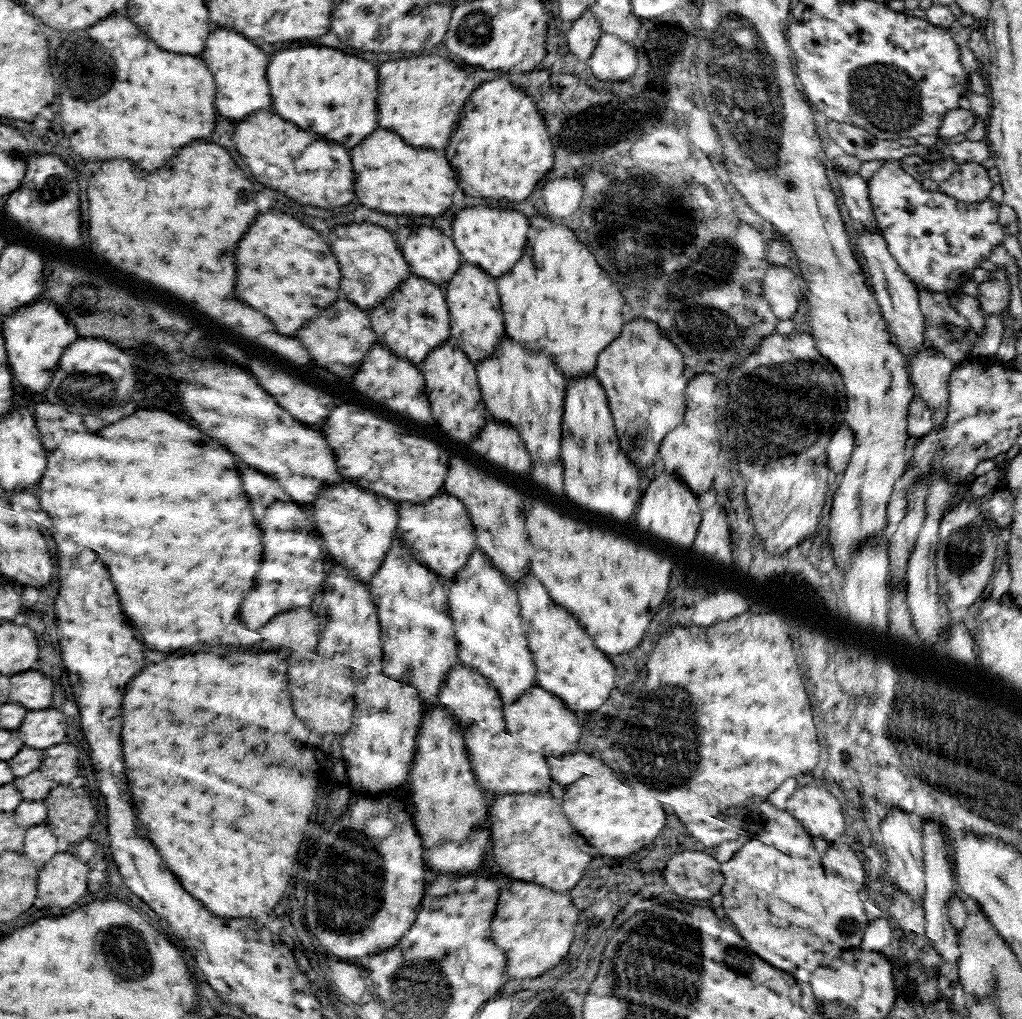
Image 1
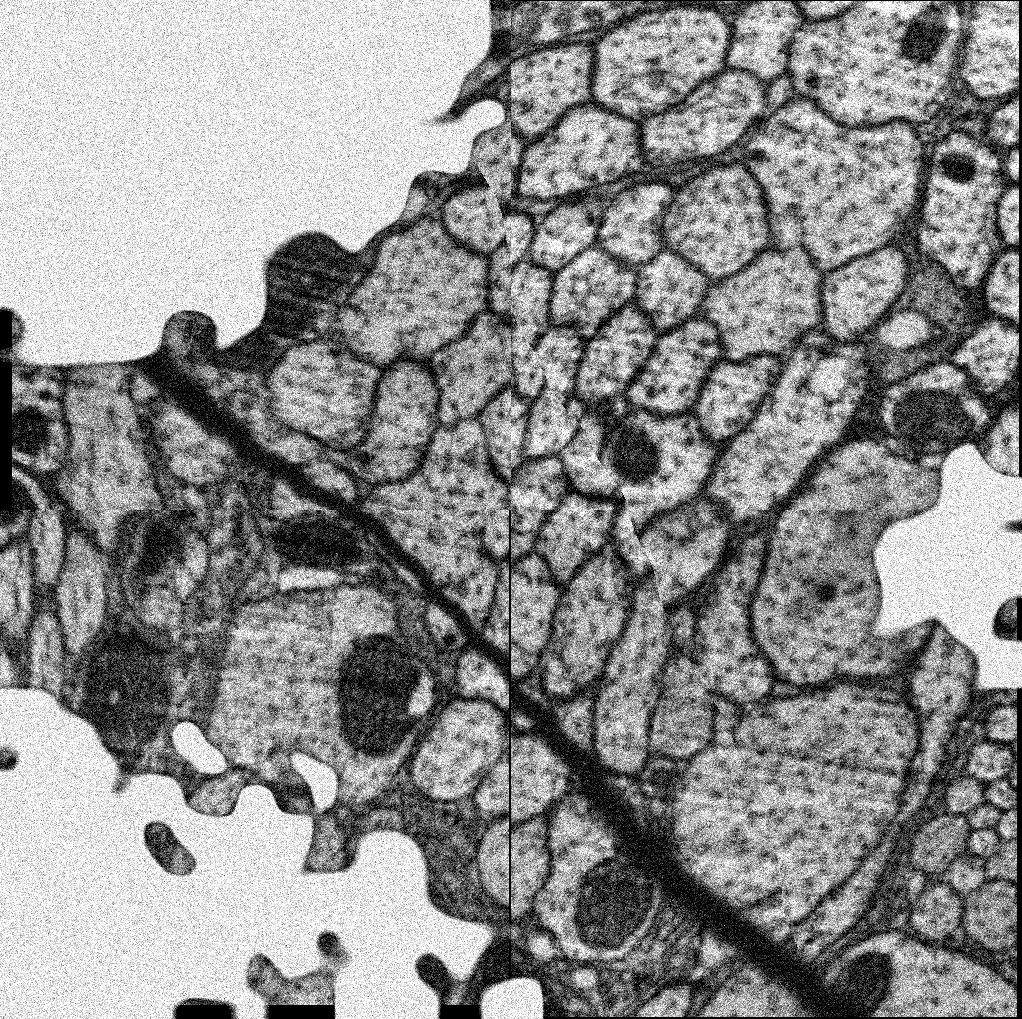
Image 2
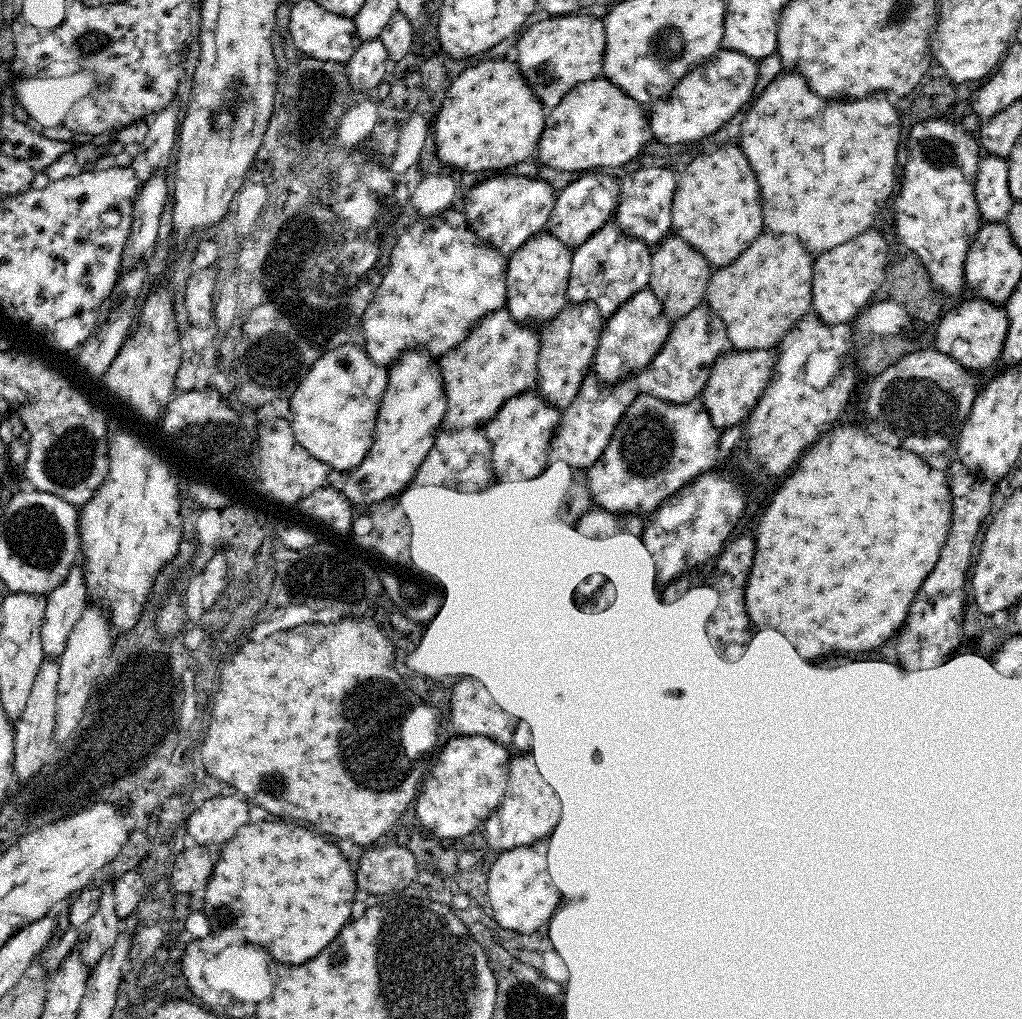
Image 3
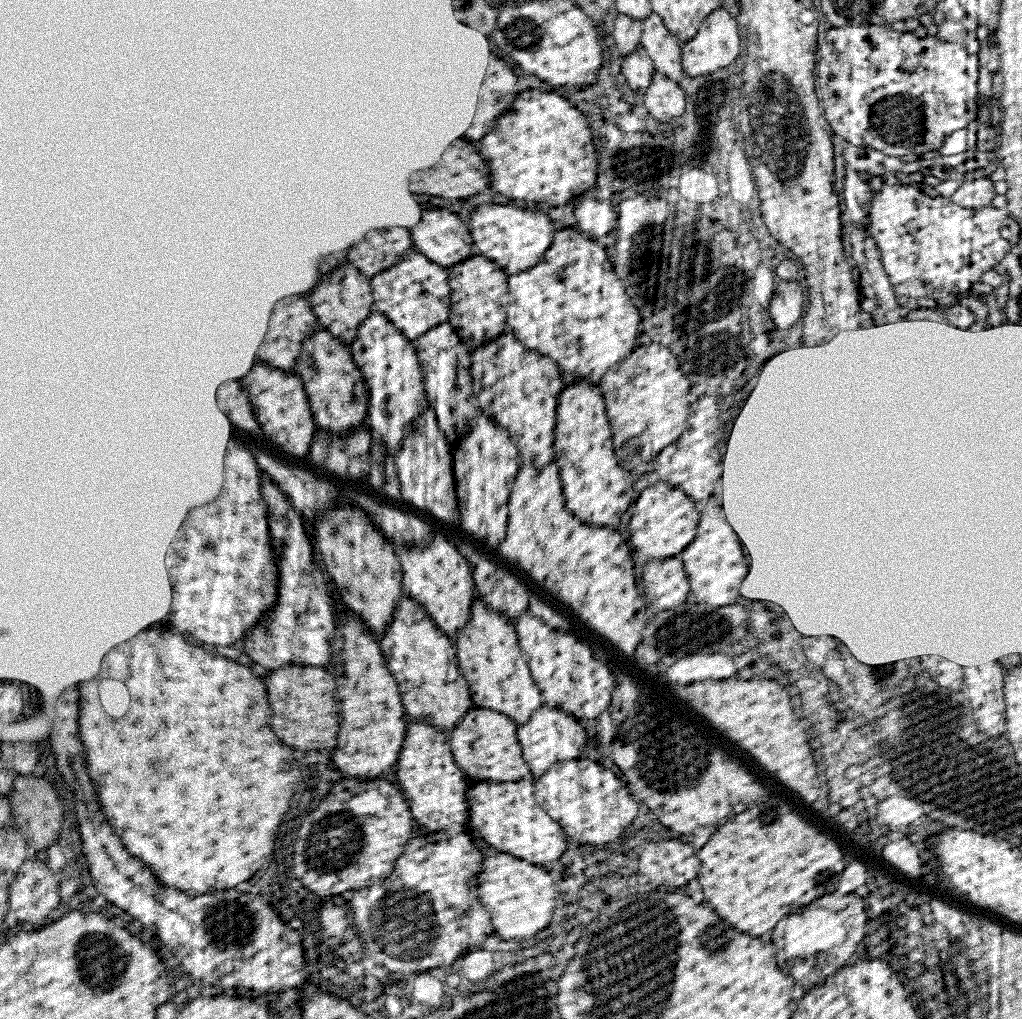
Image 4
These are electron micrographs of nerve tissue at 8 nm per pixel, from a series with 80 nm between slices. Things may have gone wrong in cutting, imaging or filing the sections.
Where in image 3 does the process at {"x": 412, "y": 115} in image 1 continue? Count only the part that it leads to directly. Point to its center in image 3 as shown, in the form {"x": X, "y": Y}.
{"x": 571, "y": 49}

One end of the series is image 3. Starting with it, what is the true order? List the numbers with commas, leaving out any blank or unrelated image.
3, 2, 4, 1

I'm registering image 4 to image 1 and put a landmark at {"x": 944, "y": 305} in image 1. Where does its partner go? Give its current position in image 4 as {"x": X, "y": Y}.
{"x": 931, "y": 313}

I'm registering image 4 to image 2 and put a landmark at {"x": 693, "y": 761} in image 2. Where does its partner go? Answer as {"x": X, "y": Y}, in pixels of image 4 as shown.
{"x": 287, "y": 754}

